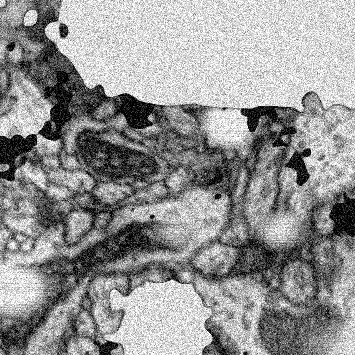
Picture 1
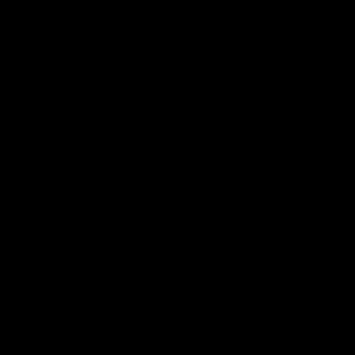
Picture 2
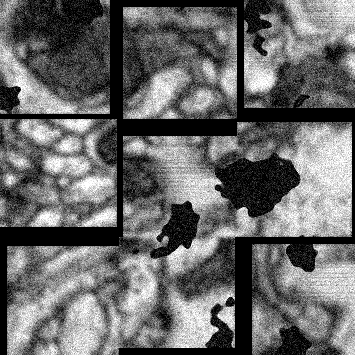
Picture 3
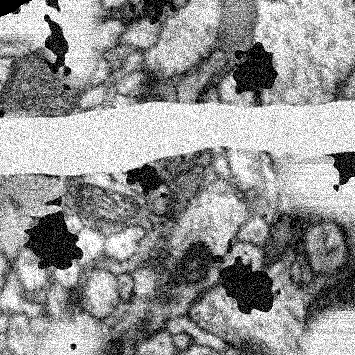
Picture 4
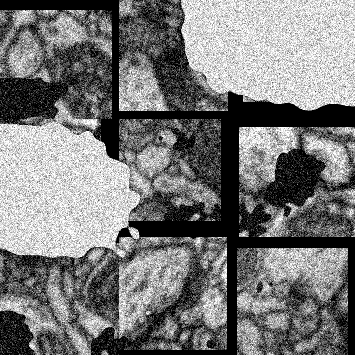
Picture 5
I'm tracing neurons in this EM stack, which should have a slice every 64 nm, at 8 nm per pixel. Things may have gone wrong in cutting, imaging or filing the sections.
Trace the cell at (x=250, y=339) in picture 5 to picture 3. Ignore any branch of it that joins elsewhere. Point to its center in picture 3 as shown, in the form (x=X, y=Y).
(x=48, y=221)

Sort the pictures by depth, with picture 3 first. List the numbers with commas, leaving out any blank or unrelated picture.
3, 1, 4, 5

